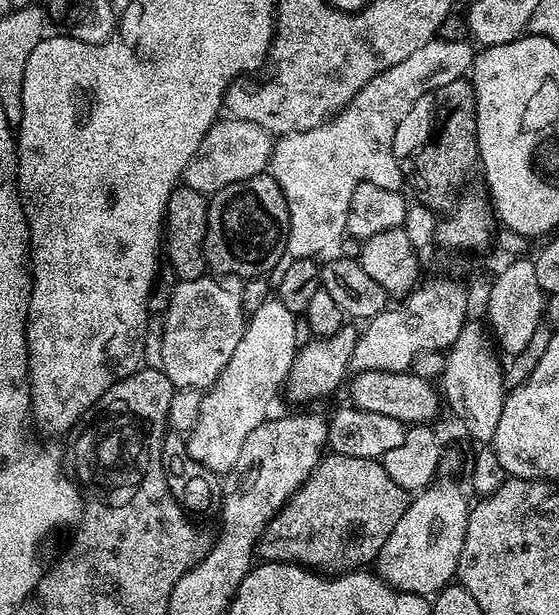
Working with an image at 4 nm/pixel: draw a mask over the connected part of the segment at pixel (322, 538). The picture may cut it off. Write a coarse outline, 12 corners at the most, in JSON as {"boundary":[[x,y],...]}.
{"boundary":[[322,455],[258,539],[265,562],[364,569],[410,493]]}

